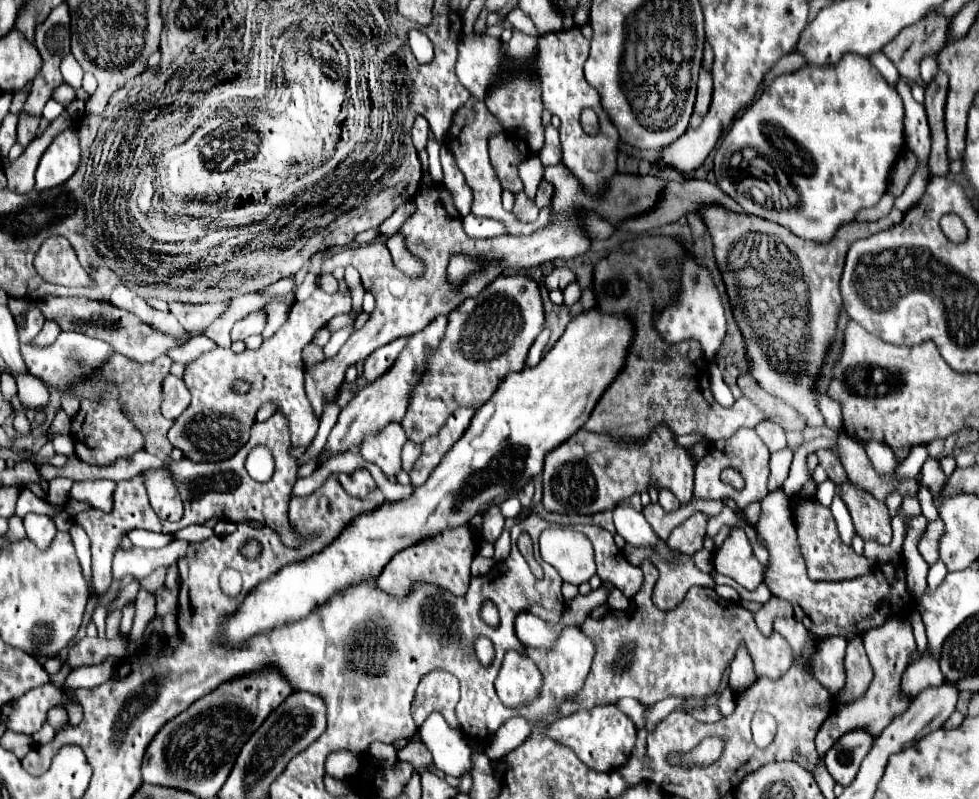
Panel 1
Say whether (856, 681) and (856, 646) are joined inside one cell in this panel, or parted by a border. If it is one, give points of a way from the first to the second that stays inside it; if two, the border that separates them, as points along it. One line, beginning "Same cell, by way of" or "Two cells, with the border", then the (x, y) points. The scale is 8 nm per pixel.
Same cell, by way of (858, 664)

